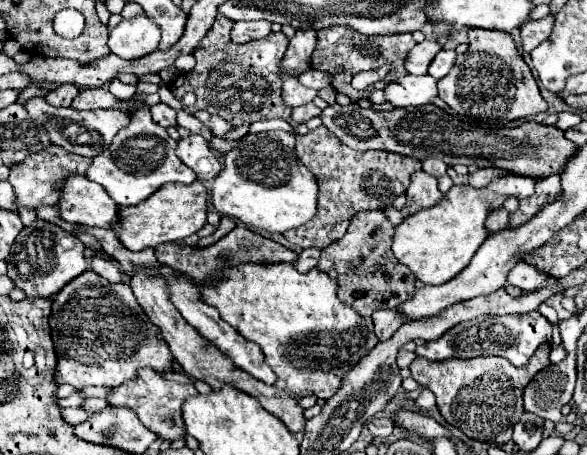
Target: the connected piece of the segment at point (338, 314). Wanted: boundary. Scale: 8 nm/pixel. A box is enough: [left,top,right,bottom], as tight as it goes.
[202,263,380,399]

